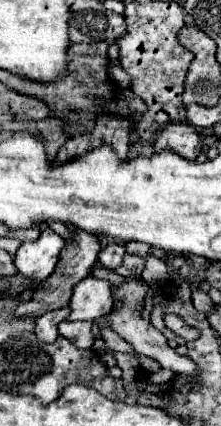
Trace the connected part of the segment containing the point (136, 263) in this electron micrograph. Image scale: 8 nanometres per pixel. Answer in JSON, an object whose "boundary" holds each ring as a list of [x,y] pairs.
{"boundary":[[[126,255],[124,257],[124,263],[113,269],[114,272],[120,273],[120,275],[128,277],[130,273],[136,273],[136,275],[142,275],[144,271],[144,263],[146,263],[146,257],[136,257],[136,255]]]}

